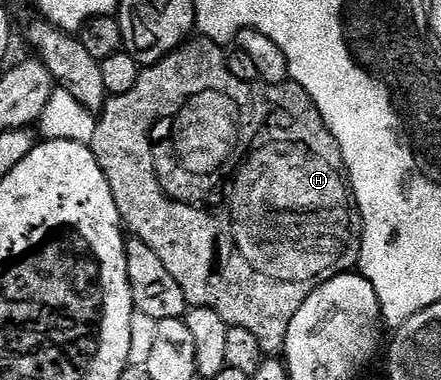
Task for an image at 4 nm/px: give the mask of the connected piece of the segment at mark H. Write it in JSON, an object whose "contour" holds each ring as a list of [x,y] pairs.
{"contour":[[[195,36],[175,49],[172,54],[164,56],[160,62],[155,62],[151,66],[142,67],[137,76],[137,84],[133,84],[133,88],[129,88],[129,92],[108,97],[101,113],[98,115],[95,124],[95,135],[89,145],[94,150],[97,160],[101,164],[101,168],[109,180],[109,188],[113,192],[113,198],[119,209],[119,214],[123,217],[126,229],[134,237],[145,240],[145,244],[149,244],[149,248],[153,248],[153,252],[157,252],[157,256],[161,256],[161,264],[165,264],[165,268],[169,268],[169,274],[177,280],[177,284],[181,284],[181,292],[185,292],[188,307],[194,308],[200,306],[201,308],[209,308],[213,312],[217,312],[217,316],[221,316],[221,320],[225,320],[228,326],[245,328],[248,332],[253,332],[253,336],[257,336],[257,344],[261,344],[264,355],[278,355],[286,347],[289,324],[293,324],[293,316],[297,316],[297,312],[301,309],[301,304],[305,304],[305,300],[309,300],[309,296],[313,296],[313,292],[320,284],[333,280],[338,274],[346,274],[354,271],[359,265],[359,253],[361,252],[361,244],[363,243],[363,218],[359,214],[358,206],[353,201],[353,195],[349,189],[349,182],[345,177],[343,157],[339,151],[337,140],[329,132],[327,125],[324,124],[322,116],[319,115],[317,108],[311,102],[311,97],[307,95],[305,88],[301,88],[296,82],[290,80],[270,84],[262,80],[258,82],[242,82],[241,80],[237,80],[237,76],[233,76],[233,72],[229,72],[227,55],[224,47],[218,42],[211,42],[208,38]]]}

